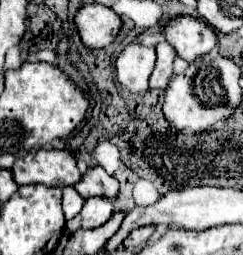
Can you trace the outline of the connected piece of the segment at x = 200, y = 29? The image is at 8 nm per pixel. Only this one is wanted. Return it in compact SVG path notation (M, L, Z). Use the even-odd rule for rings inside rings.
M178 16L170 20L164 28L164 36L174 46L176 54L186 62L212 52L218 44L216 32L204 20L190 16Z

